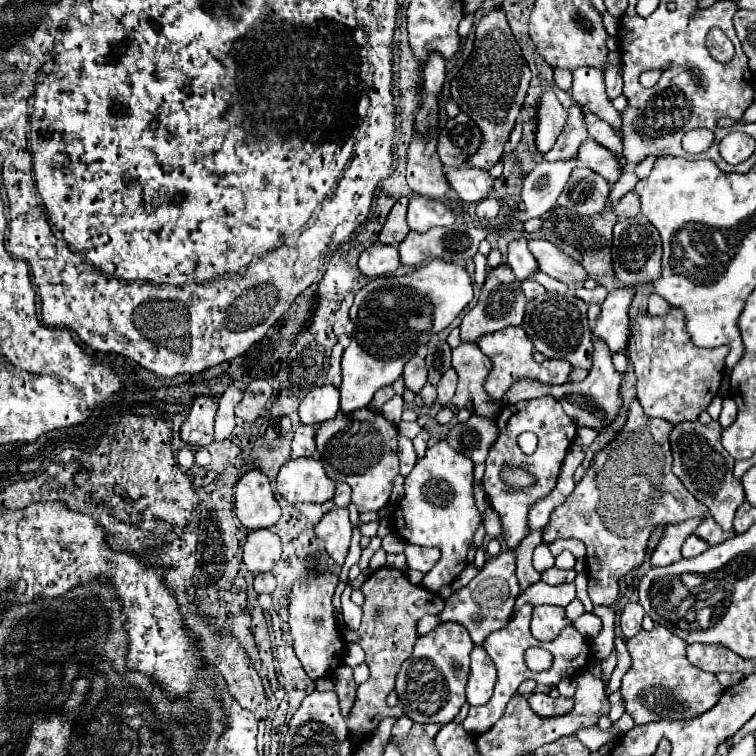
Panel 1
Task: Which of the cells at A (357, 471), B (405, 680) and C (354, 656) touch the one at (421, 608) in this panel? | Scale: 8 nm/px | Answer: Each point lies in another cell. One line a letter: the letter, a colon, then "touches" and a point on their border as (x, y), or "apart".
A: apart
B: touches (403, 662)
C: touches (361, 648)

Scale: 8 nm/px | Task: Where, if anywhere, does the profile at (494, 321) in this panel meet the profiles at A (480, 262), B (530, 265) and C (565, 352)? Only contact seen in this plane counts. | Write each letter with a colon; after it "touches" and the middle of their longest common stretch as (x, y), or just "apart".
A: touches (485, 279)
B: touches (513, 272)
C: touches (524, 313)

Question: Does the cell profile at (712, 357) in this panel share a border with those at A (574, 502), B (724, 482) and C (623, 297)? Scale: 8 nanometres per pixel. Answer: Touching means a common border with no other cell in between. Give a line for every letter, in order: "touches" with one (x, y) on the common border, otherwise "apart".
A: touches (652, 415)
B: touches (686, 420)
C: touches (628, 333)

